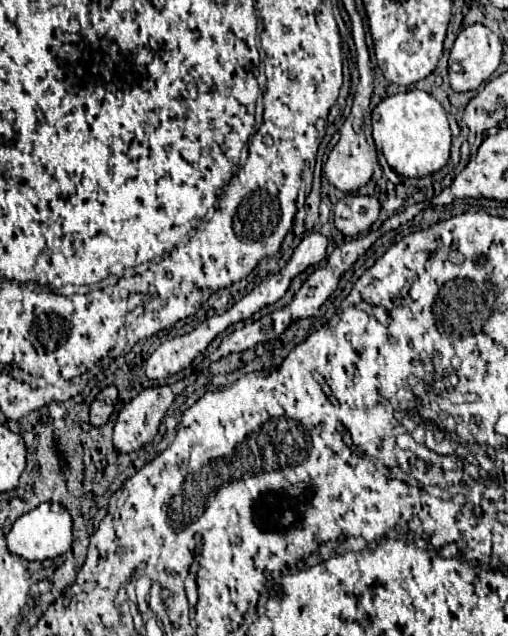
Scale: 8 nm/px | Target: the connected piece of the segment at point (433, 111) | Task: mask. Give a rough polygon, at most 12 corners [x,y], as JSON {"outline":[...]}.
{"outline":[[426,91],[386,97],[372,137],[402,177],[450,159],[444,107]]}

